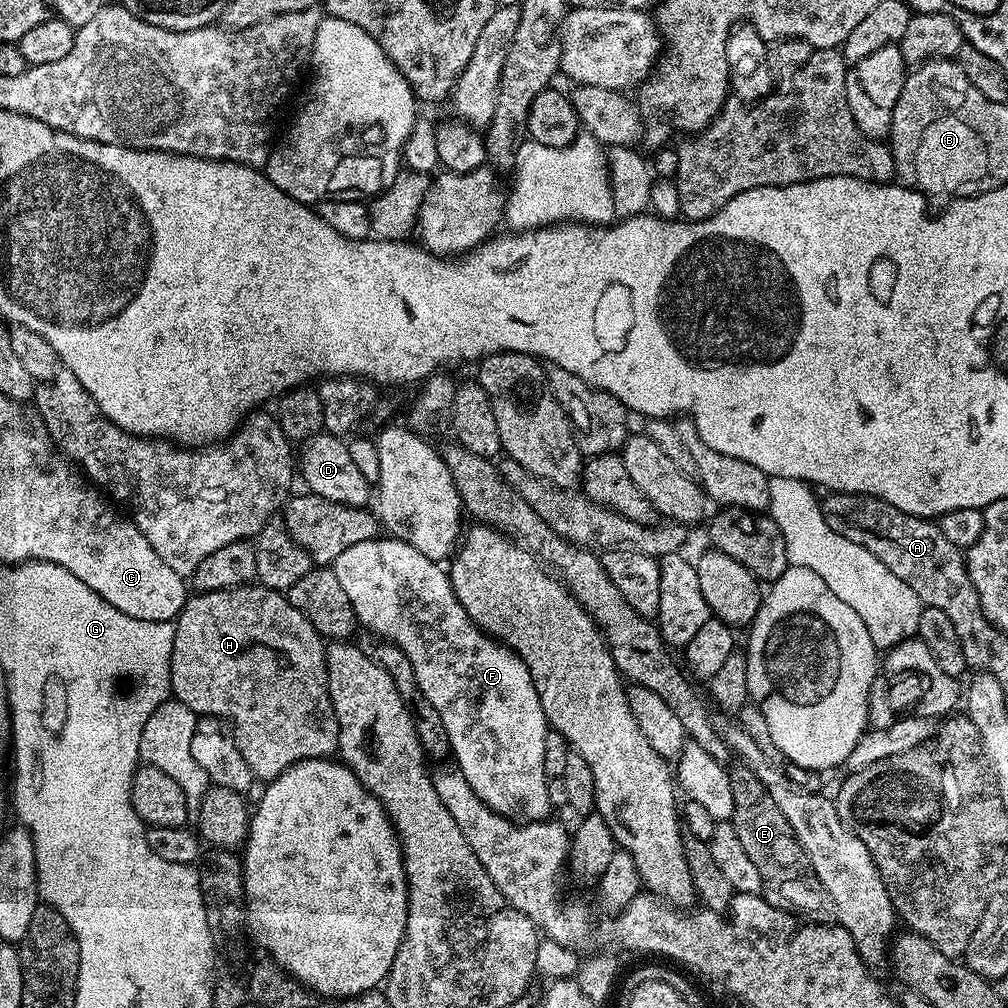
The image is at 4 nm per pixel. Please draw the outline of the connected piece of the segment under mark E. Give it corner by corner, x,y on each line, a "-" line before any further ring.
733,767
730,772
734,794
734,814
730,822
734,830
738,830
738,838
746,849
746,855
754,861
754,866
758,866
758,874
762,874
764,892
785,909
795,910
800,914
808,912
809,921
817,924
833,923
836,920
836,907
832,895
814,874
812,863
797,842
790,822
786,822
782,810
778,810
774,798
770,798
766,786
762,786
751,767
743,767

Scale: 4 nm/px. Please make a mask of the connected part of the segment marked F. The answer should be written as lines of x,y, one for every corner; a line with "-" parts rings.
377,538
358,542
358,546
350,546
350,550
338,554
335,564
331,565
332,572
338,574
338,582
341,584
342,590
346,590
346,598
350,598
350,606
354,606
357,621
363,627
365,624
368,627
365,629
369,633
379,636
382,640
388,640
391,644
397,644
402,650
402,654
406,654
406,658
410,658
410,662
414,666
414,678
418,678
418,686
422,686
422,694
426,694
430,706
434,706
434,710
438,710
438,715
442,718
442,726
446,726
446,734
450,738
451,755
454,760
456,756
455,767
466,778
466,782
470,782
470,790
474,790
474,794
478,794
478,798
482,798
482,802
486,802
486,806
490,806
495,812
500,812
506,817
512,818
517,815
515,812
524,811
523,819
525,821
543,820
553,811
548,793
548,775
544,773
544,739
550,729
546,714
542,710
542,702
538,702
538,690
534,690
530,670
526,670
522,658
517,656
507,644
479,628
466,614
462,602
458,602
452,589
451,575
445,569
443,572
440,568
443,567
437,561
426,558
418,550
414,550
412,544
395,538

